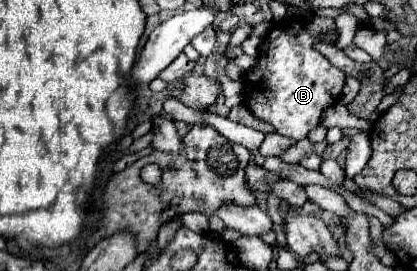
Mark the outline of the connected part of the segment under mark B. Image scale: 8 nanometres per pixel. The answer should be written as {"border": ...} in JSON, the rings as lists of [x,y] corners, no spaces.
{"border":[[[289,19],[275,25],[265,37],[265,51],[259,53],[253,69],[245,73],[245,101],[247,107],[263,121],[271,123],[279,135],[289,139],[303,139],[319,125],[321,113],[335,105],[345,85],[345,73],[331,65],[313,45],[317,41],[337,39],[337,31],[319,35],[309,31],[303,23]]]}

